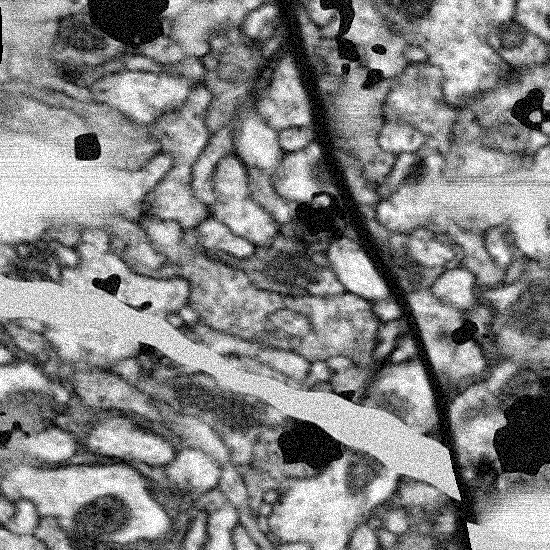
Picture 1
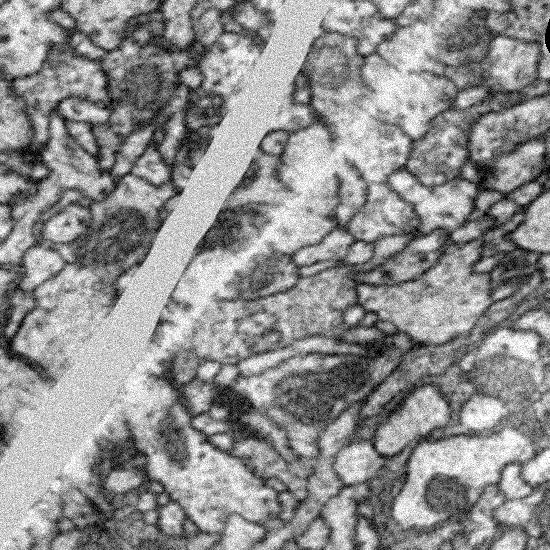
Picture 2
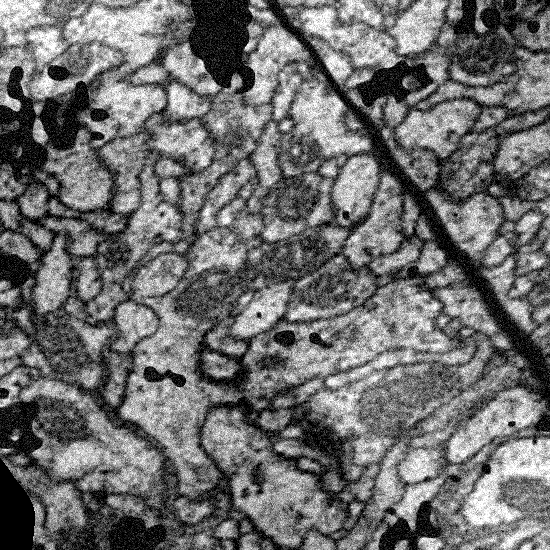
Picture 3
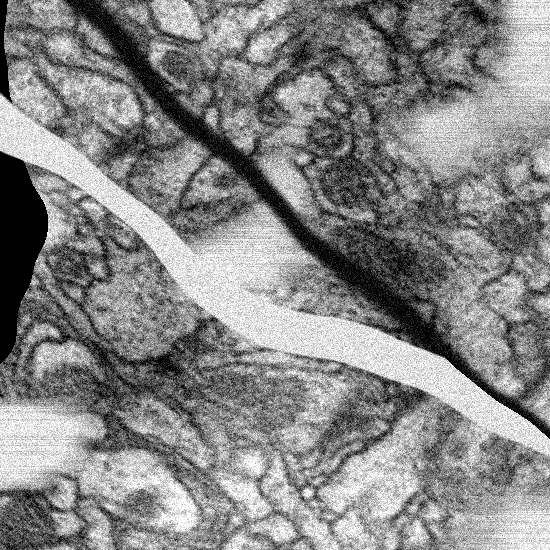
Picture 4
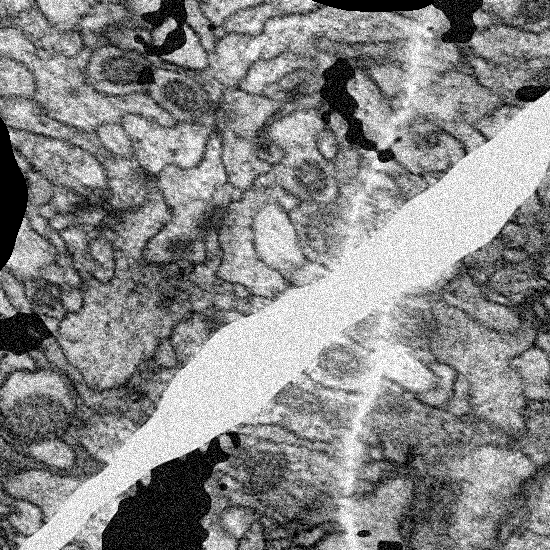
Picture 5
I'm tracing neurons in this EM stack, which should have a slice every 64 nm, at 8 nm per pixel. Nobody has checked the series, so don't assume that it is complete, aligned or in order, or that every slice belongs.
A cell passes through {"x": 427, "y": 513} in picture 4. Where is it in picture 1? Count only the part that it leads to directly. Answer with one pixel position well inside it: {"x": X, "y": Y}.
{"x": 394, "y": 518}

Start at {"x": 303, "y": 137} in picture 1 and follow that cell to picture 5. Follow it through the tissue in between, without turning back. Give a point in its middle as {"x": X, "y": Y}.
{"x": 239, "y": 267}

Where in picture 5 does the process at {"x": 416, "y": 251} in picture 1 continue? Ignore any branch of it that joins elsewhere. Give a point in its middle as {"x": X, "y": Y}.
{"x": 463, "y": 294}

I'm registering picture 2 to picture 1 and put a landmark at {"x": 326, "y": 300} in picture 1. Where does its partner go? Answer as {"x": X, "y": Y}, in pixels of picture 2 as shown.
{"x": 220, "y": 302}

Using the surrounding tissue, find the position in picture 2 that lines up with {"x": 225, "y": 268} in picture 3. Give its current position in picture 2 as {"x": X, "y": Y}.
{"x": 135, "y": 216}

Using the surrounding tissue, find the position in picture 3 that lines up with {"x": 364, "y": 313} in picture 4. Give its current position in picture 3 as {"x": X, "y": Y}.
{"x": 323, "y": 365}

